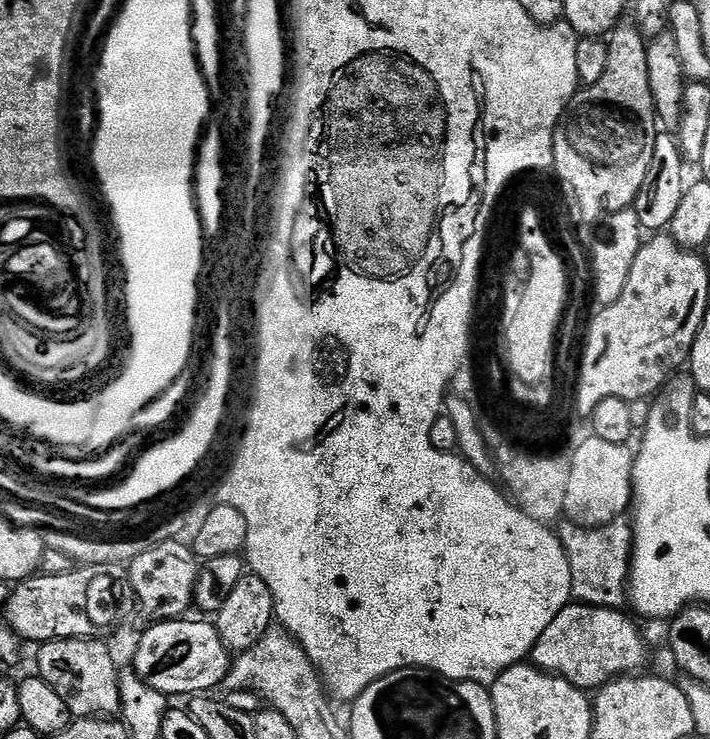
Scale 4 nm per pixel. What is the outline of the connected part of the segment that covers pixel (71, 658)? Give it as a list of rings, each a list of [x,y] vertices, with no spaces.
[[[100,638],[78,640],[45,640],[39,645],[36,668],[40,679],[44,680],[66,702],[69,717],[108,718],[119,713],[119,682],[121,669],[116,669],[116,660],[110,649]]]

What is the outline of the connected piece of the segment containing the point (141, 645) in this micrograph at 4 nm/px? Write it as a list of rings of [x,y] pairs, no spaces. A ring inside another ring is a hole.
[[[189,618],[168,619],[153,623],[140,636],[131,667],[136,676],[154,691],[169,698],[211,693],[211,688],[220,688],[228,676],[233,657],[222,642],[215,623]]]

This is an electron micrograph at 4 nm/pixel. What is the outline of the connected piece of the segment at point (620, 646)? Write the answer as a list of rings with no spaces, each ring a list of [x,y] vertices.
[[[569,603],[546,628],[532,648],[531,663],[544,672],[563,677],[583,692],[594,692],[611,680],[641,671],[648,660],[644,636],[619,608]]]

